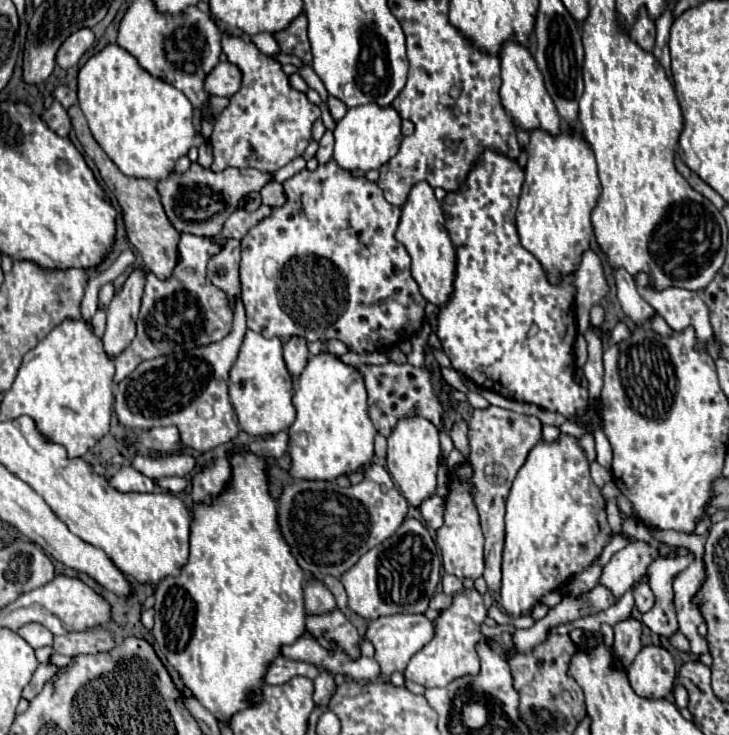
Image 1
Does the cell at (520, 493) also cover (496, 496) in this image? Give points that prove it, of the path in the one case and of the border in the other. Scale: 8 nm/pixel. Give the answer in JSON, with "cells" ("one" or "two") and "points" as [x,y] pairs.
{"cells":"two","points":[[502,576],[501,564],[505,543],[506,501],[510,494],[512,483],[520,467],[526,462],[530,449],[543,439]]}

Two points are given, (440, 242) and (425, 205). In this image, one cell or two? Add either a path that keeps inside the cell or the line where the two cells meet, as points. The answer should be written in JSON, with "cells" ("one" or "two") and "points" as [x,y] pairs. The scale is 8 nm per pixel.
{"cells":"one","points":[[428,224]]}

